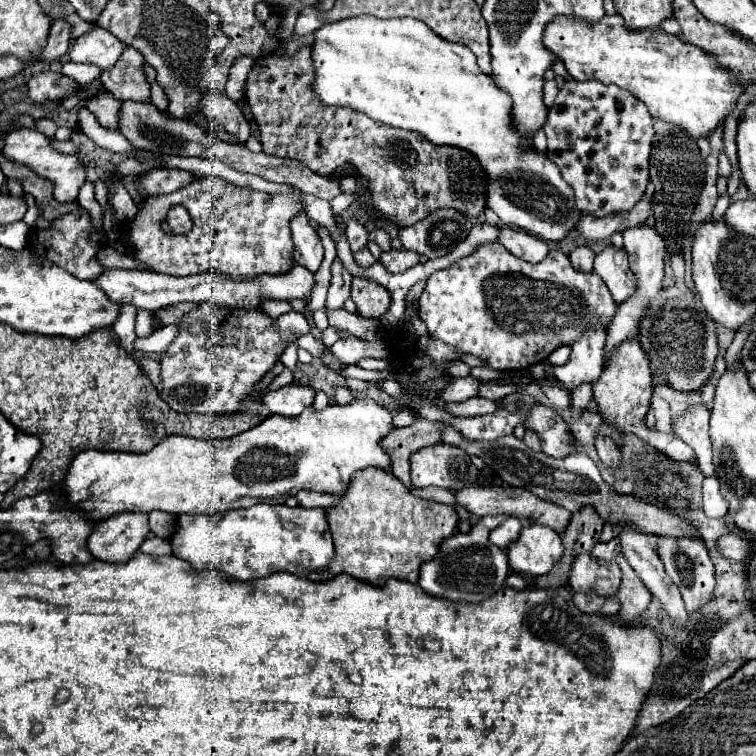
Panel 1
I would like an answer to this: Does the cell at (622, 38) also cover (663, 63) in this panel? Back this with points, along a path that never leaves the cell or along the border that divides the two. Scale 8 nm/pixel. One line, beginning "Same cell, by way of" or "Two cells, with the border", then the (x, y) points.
Same cell, by way of (630, 54), (662, 60)

